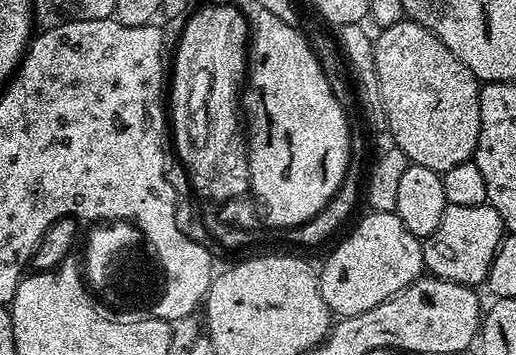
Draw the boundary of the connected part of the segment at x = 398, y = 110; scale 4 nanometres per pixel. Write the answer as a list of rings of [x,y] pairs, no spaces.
[[[405,20],[383,27],[375,35],[374,68],[378,76],[378,92],[386,112],[387,133],[392,133],[395,149],[407,156],[409,163],[422,168],[430,168],[443,176],[450,168],[469,161],[475,155],[480,131],[480,88],[481,81],[426,28],[418,23]]]

